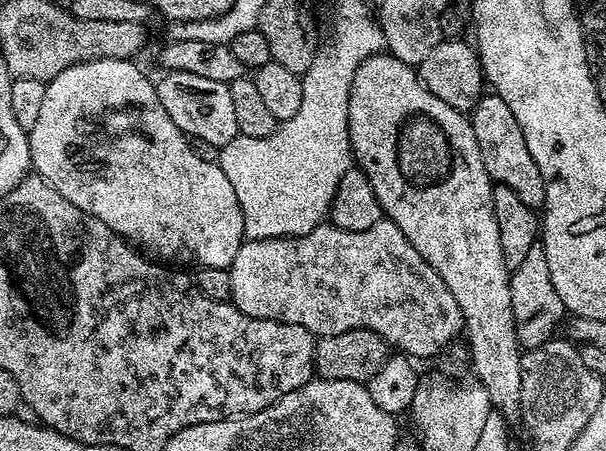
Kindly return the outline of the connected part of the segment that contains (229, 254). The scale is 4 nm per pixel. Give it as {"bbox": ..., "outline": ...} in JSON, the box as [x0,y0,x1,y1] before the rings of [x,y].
{"bbox":[28,60,246,269],"outline":[[[93,60],[87,64],[74,64],[68,70],[64,70],[57,78],[46,84],[44,103],[40,109],[40,115],[36,126],[28,130],[30,137],[30,163],[33,171],[42,179],[47,180],[52,187],[64,194],[72,206],[84,210],[92,218],[104,222],[116,235],[131,245],[137,246],[143,253],[154,258],[161,258],[170,262],[173,256],[191,256],[195,260],[195,265],[207,268],[216,266],[217,268],[229,269],[230,264],[236,258],[240,246],[244,242],[246,231],[244,230],[244,214],[240,210],[240,202],[236,198],[236,190],[232,182],[228,182],[228,174],[213,159],[205,160],[196,149],[195,145],[184,135],[168,118],[168,110],[158,97],[158,89],[150,80],[134,65],[130,60]]]}

